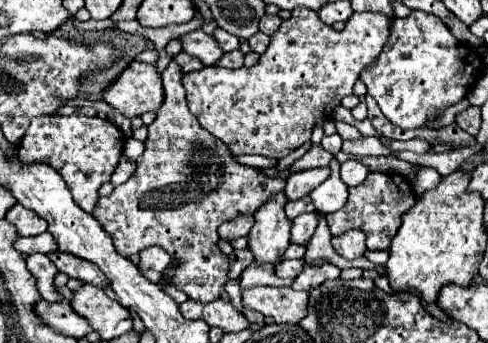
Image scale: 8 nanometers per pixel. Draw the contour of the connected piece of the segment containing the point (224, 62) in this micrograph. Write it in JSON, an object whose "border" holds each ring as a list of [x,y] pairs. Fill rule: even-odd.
{"border":[[[235,49],[235,51],[231,51],[231,53],[225,53],[223,57],[221,57],[221,61],[219,61],[219,65],[221,67],[229,67],[229,69],[239,69],[239,67],[243,67],[243,53],[239,51],[239,49]]]}

